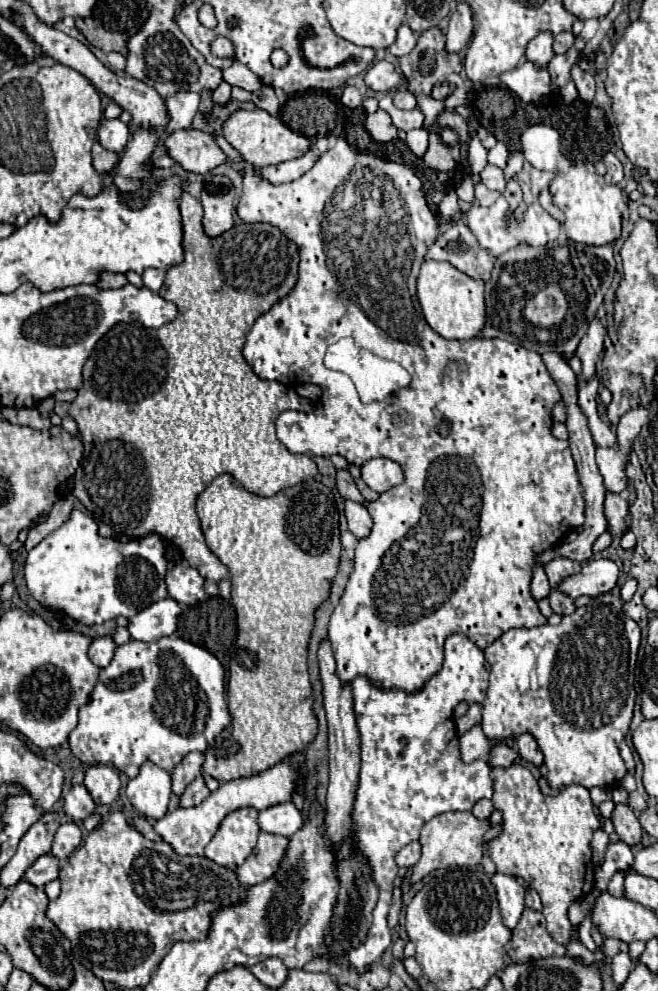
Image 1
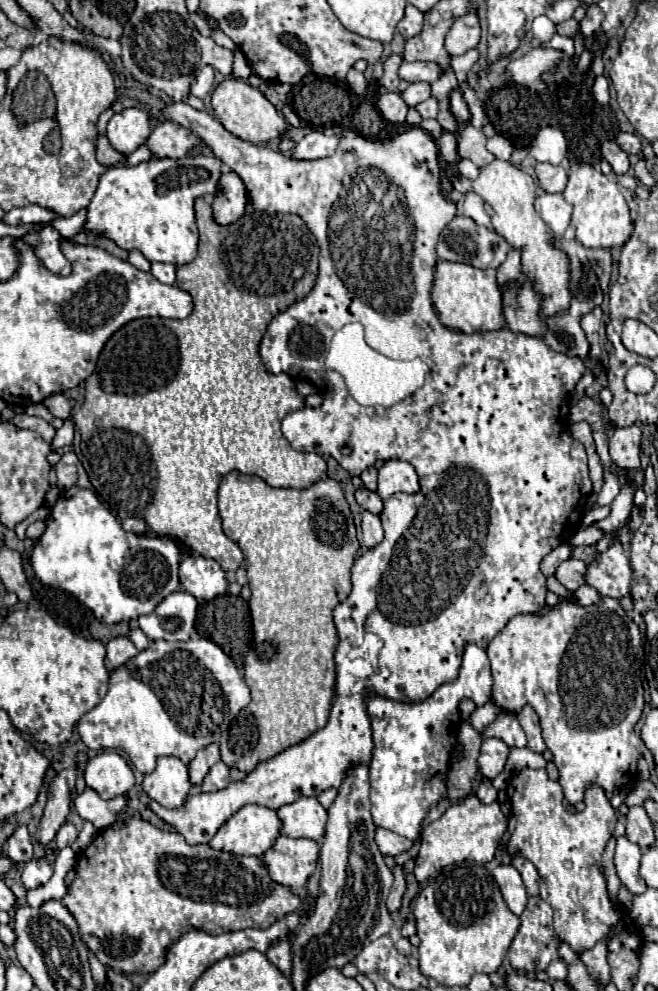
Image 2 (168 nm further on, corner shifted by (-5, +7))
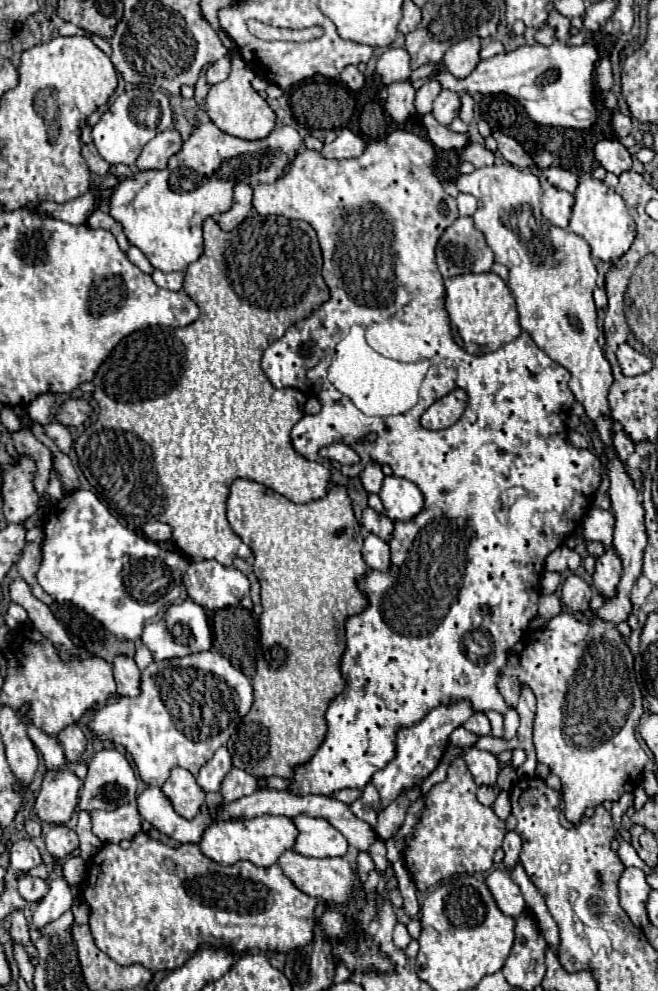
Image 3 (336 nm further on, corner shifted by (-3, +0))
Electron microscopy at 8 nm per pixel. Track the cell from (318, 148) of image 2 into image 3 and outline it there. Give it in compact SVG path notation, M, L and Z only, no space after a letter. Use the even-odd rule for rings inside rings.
M342 129L340 135L332 143L324 145L324 149L320 153L324 157L334 157L334 159L352 159L352 157L362 155L366 145L368 143L362 135L356 135L350 129Z

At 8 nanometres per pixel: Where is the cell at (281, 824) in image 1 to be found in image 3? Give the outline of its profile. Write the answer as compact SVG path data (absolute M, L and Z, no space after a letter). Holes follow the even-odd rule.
M308 815L294 817L294 825L298 827L300 835L294 845L294 851L306 857L344 857L348 851L346 837L334 829L326 819L316 819Z

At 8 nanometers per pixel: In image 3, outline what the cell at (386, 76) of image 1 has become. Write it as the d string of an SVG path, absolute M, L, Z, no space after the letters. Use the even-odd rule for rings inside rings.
M554 39L550 47L534 43L534 45L522 45L514 51L494 55L490 59L482 59L478 67L466 77L456 79L448 71L436 75L436 81L442 83L444 89L456 91L456 93L506 93L520 101L528 113L528 117L540 125L554 125L554 127L572 127L572 129L588 129L596 119L598 111L594 105L594 63L598 61L598 51L594 45L568 45L566 41ZM556 69L558 79L554 83L538 85L536 77L540 77L544 71Z

